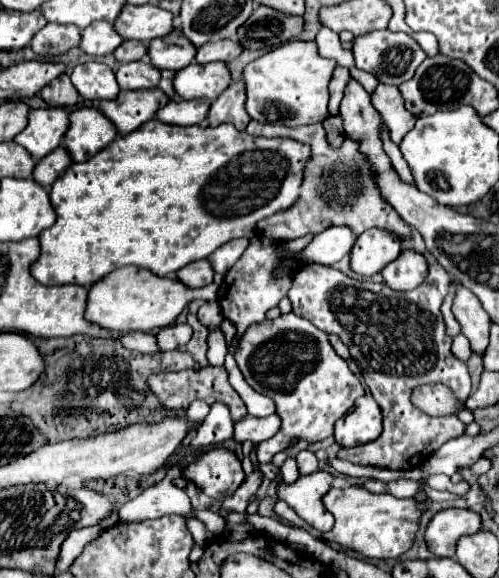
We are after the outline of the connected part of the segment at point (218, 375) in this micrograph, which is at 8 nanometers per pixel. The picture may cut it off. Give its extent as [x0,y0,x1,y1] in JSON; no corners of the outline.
[146,366,246,422]

